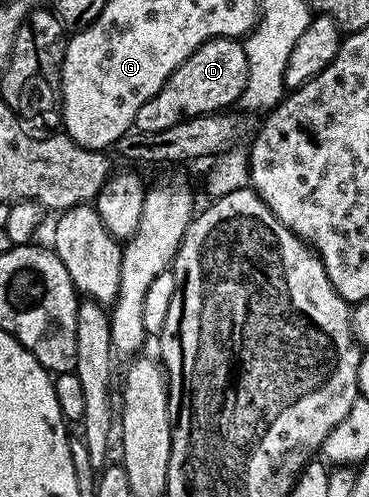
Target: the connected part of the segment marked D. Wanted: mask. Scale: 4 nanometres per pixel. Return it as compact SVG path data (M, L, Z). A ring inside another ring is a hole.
M209 39L196 53L168 77L168 81L144 105L140 105L140 113L136 113L134 127L144 133L160 133L160 129L169 129L171 125L180 125L180 121L191 119L197 115L213 115L225 112L230 106L237 104L244 93L244 85L248 85L248 57L245 46L238 39Z

